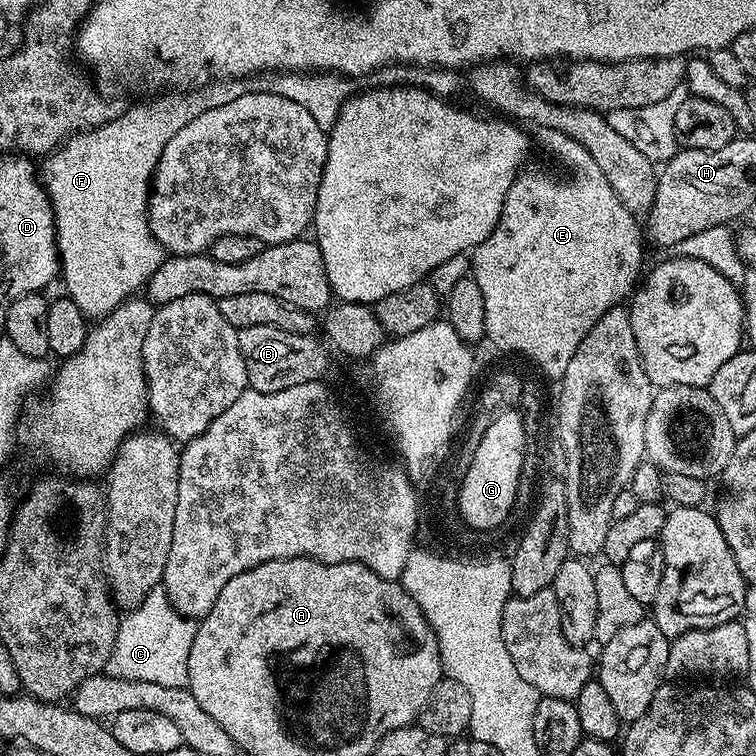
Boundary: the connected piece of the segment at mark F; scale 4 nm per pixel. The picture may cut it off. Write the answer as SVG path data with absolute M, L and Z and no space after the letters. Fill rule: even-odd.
M220 78L215 82L209 83L207 86L197 87L195 90L189 91L181 100L168 100L165 104L152 104L149 108L132 108L121 111L115 120L106 120L95 126L85 127L83 130L77 131L68 137L55 152L47 157L48 169L43 169L42 183L47 191L48 199L52 201L52 214L56 218L56 246L60 258L60 272L62 280L64 276L64 284L67 295L84 296L84 314L88 318L103 318L109 316L119 304L125 303L136 291L143 289L147 285L148 280L154 274L154 270L158 270L158 266L162 266L162 262L166 259L164 248L152 236L152 231L148 229L148 209L146 201L152 183L152 175L156 173L158 166L158 158L162 154L162 150L166 150L166 142L170 142L170 138L174 138L174 134L178 134L178 130L182 130L182 126L186 126L186 122L190 122L194 118L198 118L198 114L202 114L206 110L210 110L214 106L222 106L226 102L230 102L234 98L238 98L246 90L246 84L240 78Z

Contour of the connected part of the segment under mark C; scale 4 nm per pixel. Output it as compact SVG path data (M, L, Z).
M158 586L138 607L121 617L105 673L127 680L157 682L160 686L187 687L190 646L196 626L193 617L182 616L172 608L164 588Z

